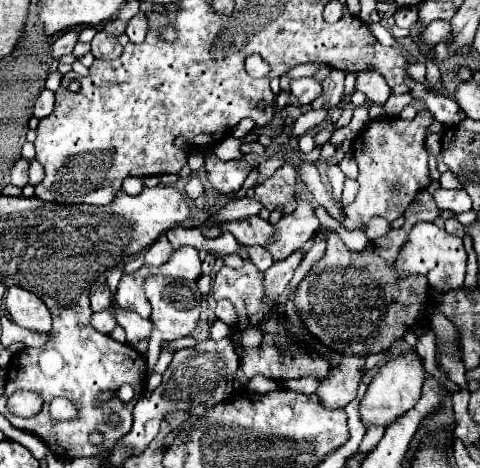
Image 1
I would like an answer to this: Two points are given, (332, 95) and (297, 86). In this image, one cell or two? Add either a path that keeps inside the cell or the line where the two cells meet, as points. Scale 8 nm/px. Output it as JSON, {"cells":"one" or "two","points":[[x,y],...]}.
{"cells":"two","points":[[310,107],[311,104],[314,102],[314,99],[317,99],[322,94],[323,87],[321,83]]}

